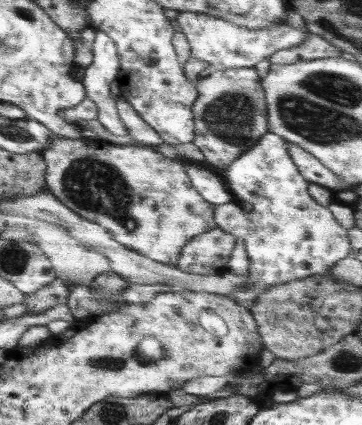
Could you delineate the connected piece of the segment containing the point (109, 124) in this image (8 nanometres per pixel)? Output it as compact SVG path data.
M95 30L95 40L90 47L93 54L93 61L90 66L86 67L83 77L83 84L85 84L85 91L87 92L87 99L94 101L98 107L97 121L113 135L117 137L127 137L130 134L127 127L119 114L117 114L117 99L119 94L110 91L109 85L115 81L117 73L119 71L119 52L117 52L117 46L115 42L101 30Z

